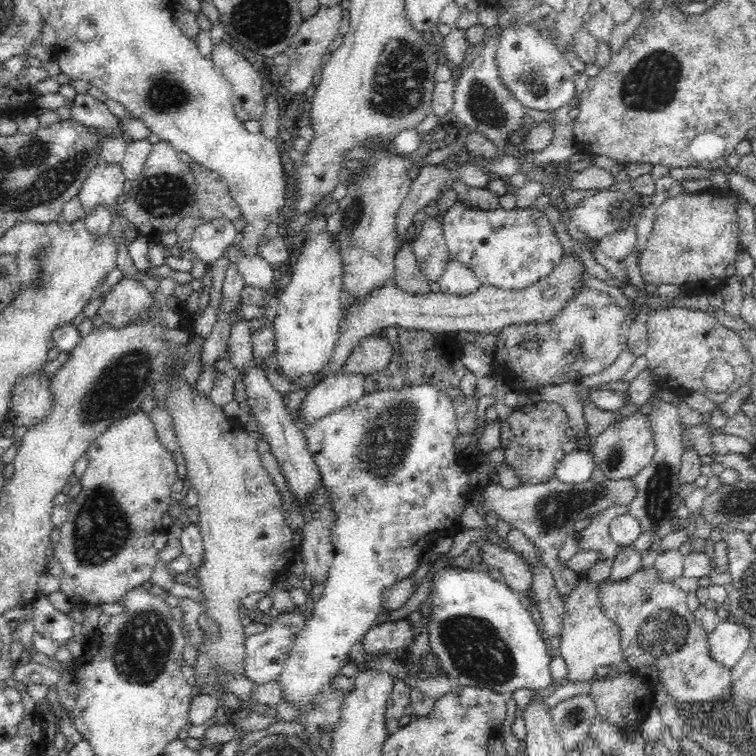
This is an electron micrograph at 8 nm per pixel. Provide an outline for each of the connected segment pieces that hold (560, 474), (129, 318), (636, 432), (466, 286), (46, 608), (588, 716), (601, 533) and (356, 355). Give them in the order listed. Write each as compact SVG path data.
M576 450L558 462L554 478L568 485L586 482L592 476L594 459L588 451Z
M123 277L107 293L97 314L112 328L124 328L136 320L148 321L148 308L153 300L153 294L148 292L140 280Z
M636 410L635 413L618 419L599 433L595 439L593 456L606 479L624 480L633 478L642 468L646 468L655 452L656 440L654 440L653 428L650 427L649 416Z
M454 260L448 262L439 284L443 294L455 296L469 296L482 286L470 269Z
M38 594L33 606L33 623L38 634L58 644L65 644L67 640L74 638L74 623L66 613L56 609L48 601L46 594Z
M587 695L562 700L550 709L554 731L562 739L568 753L579 750L597 714L596 702Z
M613 505L598 514L584 529L581 534L578 548L588 551L596 550L600 552L602 560L613 558L620 548L610 537L610 523L620 515L628 512L628 507Z
M374 333L358 342L340 371L368 376L382 371L391 362L392 354L390 341Z

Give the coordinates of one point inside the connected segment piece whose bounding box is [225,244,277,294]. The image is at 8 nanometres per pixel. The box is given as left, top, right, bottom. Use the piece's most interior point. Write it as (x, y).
(256, 272)

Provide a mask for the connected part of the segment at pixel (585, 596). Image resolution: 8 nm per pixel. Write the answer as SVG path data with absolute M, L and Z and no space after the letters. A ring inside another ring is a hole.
M583 577L563 600L564 614L559 651L567 665L567 679L572 682L591 682L600 666L612 666L622 661L620 627L614 619L604 615L604 607L598 603L598 583L588 583Z

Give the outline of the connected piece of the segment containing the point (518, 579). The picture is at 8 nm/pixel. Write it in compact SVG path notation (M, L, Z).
M486 539L480 544L482 562L489 568L501 571L503 582L521 596L532 596L533 580L529 566L516 552L489 543Z

